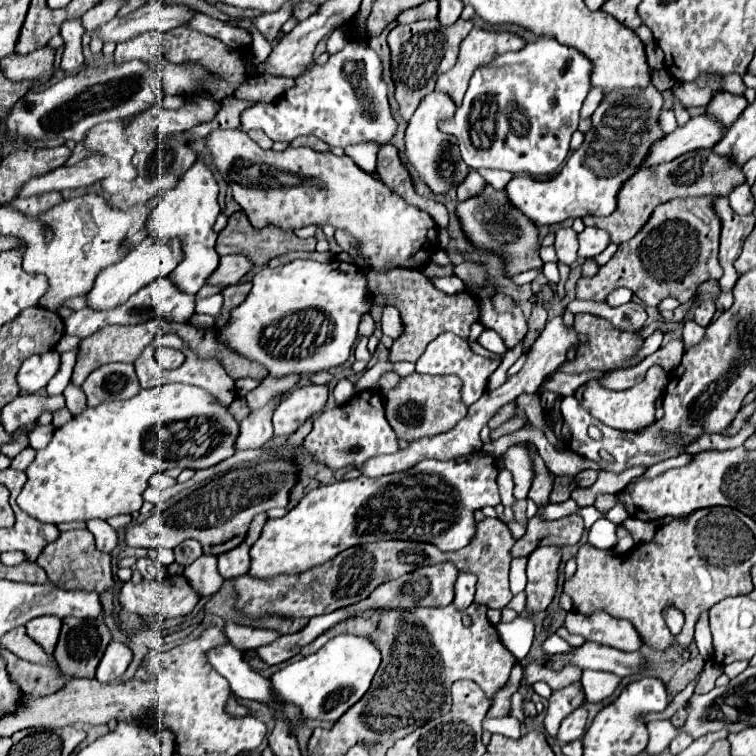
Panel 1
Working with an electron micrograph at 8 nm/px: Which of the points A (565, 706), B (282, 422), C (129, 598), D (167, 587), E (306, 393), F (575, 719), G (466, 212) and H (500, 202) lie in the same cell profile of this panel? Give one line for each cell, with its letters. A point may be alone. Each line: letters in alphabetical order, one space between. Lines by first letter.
A
B E
C D
F
G H

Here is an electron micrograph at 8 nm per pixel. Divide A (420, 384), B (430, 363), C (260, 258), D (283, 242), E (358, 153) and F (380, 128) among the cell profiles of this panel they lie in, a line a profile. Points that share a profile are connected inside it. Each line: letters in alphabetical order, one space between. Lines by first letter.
A
B
C D
E
F

